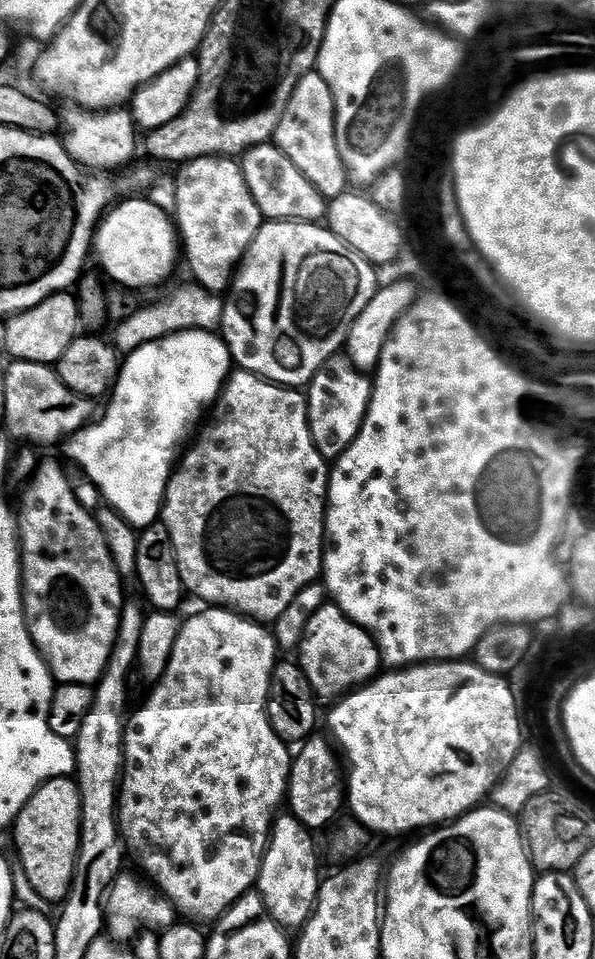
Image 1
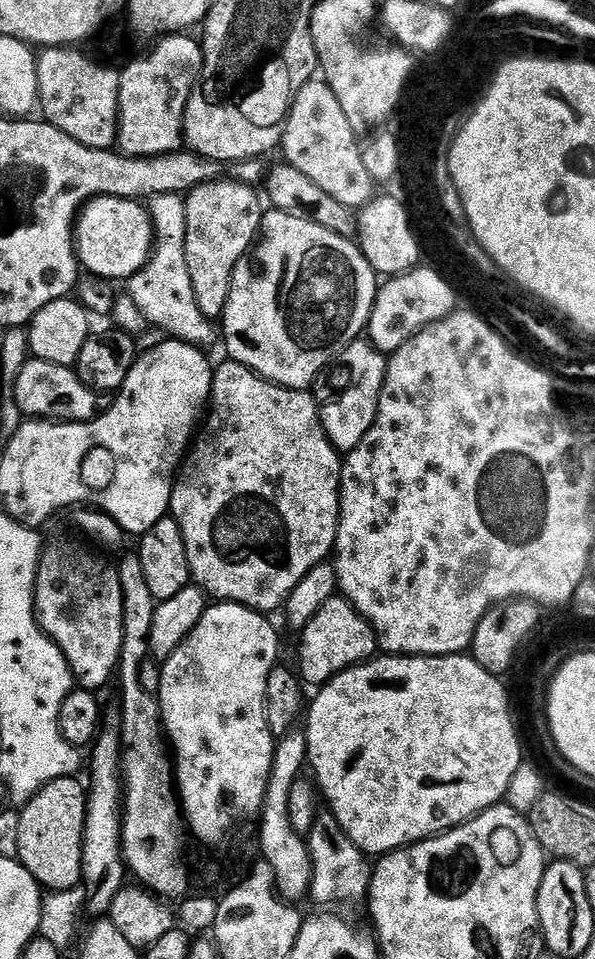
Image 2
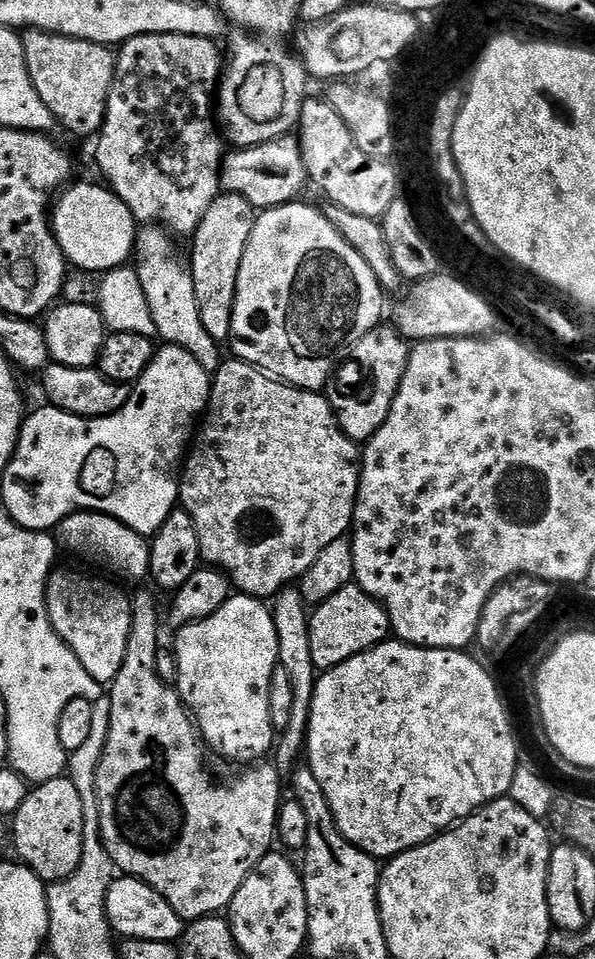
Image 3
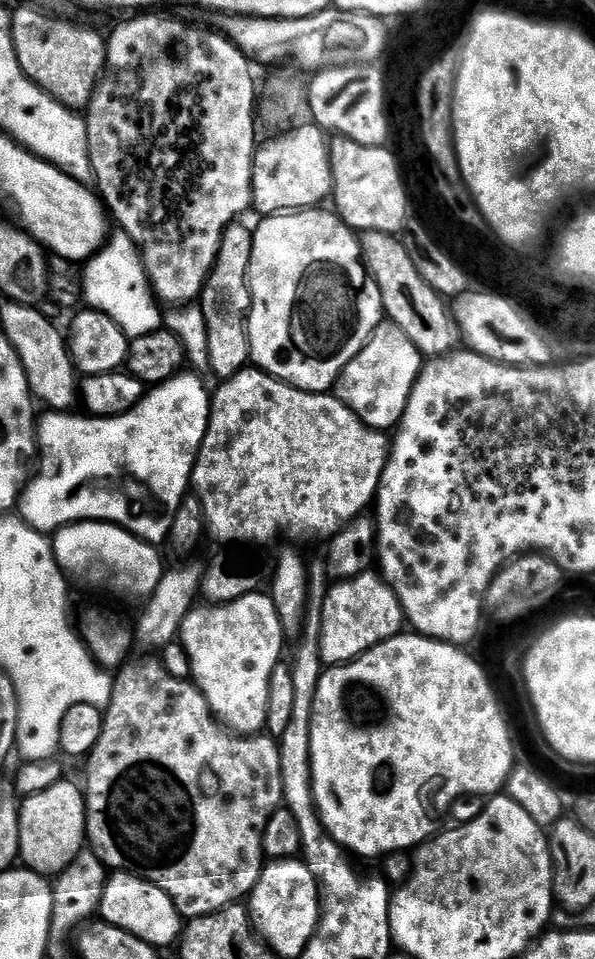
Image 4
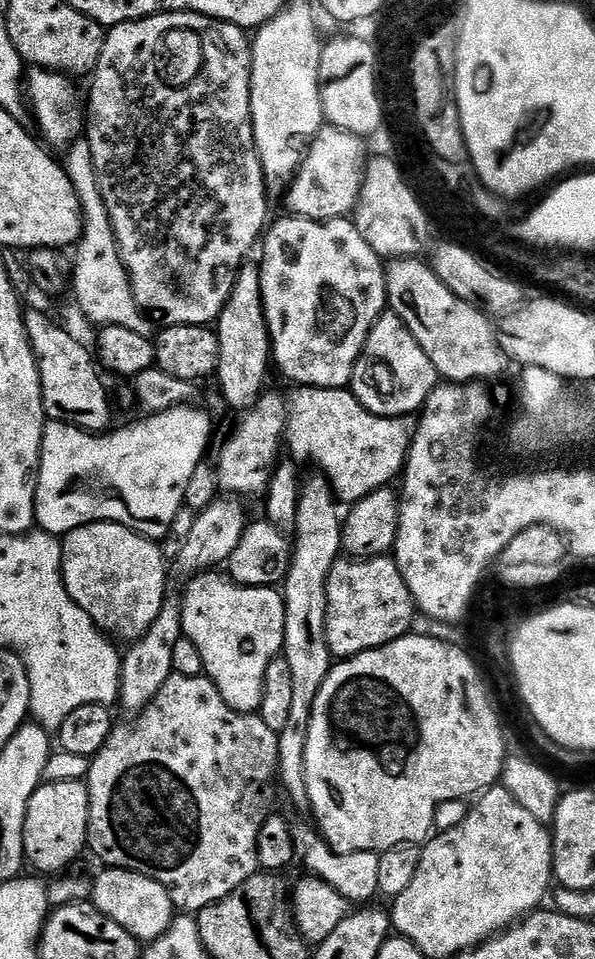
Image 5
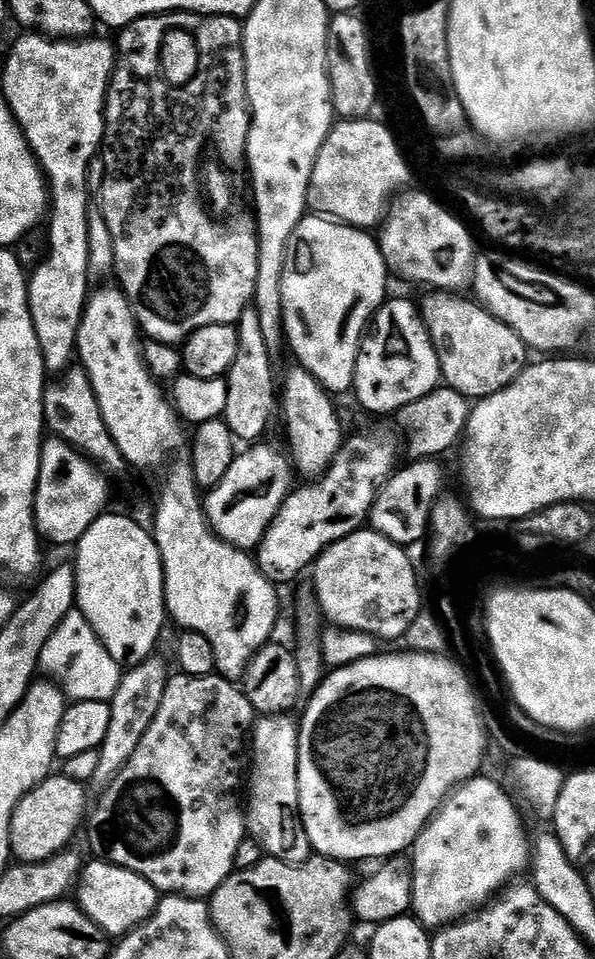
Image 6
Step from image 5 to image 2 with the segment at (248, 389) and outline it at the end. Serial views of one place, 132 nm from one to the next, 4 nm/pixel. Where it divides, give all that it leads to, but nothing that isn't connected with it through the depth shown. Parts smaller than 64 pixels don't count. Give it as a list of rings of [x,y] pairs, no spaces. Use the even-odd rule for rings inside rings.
[[[219,178],[198,185],[187,193],[186,265],[189,266],[194,295],[201,314],[211,322],[221,319],[230,298],[230,286],[238,262],[260,235],[262,207],[256,188],[240,179]]]

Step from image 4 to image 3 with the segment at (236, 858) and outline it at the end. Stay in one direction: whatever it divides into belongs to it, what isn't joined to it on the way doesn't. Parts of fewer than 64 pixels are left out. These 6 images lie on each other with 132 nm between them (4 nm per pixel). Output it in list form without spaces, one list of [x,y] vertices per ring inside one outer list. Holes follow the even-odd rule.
[[[155,591],[140,592],[137,596],[131,597],[132,601],[132,625],[130,626],[130,642],[126,642],[126,658],[122,662],[122,670],[113,678],[110,691],[107,693],[112,705],[110,706],[110,734],[106,738],[106,750],[102,754],[102,762],[98,766],[98,802],[100,803],[100,833],[104,839],[106,850],[110,854],[113,865],[125,876],[137,876],[144,880],[170,906],[174,906],[180,919],[185,922],[200,920],[204,916],[214,916],[223,913],[228,905],[232,903],[234,894],[238,894],[238,886],[246,882],[250,870],[258,866],[258,862],[266,853],[273,851],[276,835],[276,819],[280,813],[282,795],[280,796],[280,780],[282,773],[276,769],[272,762],[253,762],[247,766],[241,767],[237,776],[232,776],[229,780],[220,780],[215,784],[212,776],[208,773],[208,764],[204,761],[206,757],[206,745],[200,735],[199,728],[196,727],[195,719],[189,712],[184,700],[180,697],[175,687],[159,676],[156,669],[156,653],[158,644],[156,644],[156,635],[160,632],[160,622],[162,626],[162,612],[156,609]]]

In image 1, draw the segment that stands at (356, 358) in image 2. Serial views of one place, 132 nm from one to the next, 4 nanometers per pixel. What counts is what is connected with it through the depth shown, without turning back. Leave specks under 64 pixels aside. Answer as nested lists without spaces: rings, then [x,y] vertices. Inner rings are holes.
[[[337,354],[321,366],[318,374],[314,374],[312,383],[307,385],[306,395],[308,425],[314,438],[314,446],[324,460],[335,462],[348,449],[350,442],[354,442],[366,418],[366,410],[372,397],[372,380],[358,371],[349,362],[347,355]]]

